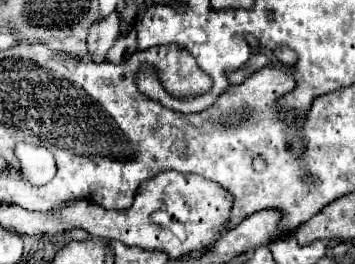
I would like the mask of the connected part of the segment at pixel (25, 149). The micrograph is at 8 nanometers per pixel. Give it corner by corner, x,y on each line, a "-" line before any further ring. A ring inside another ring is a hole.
16,144
16,158
22,172
22,178
34,186
42,186
56,176
57,166
54,156
32,144

